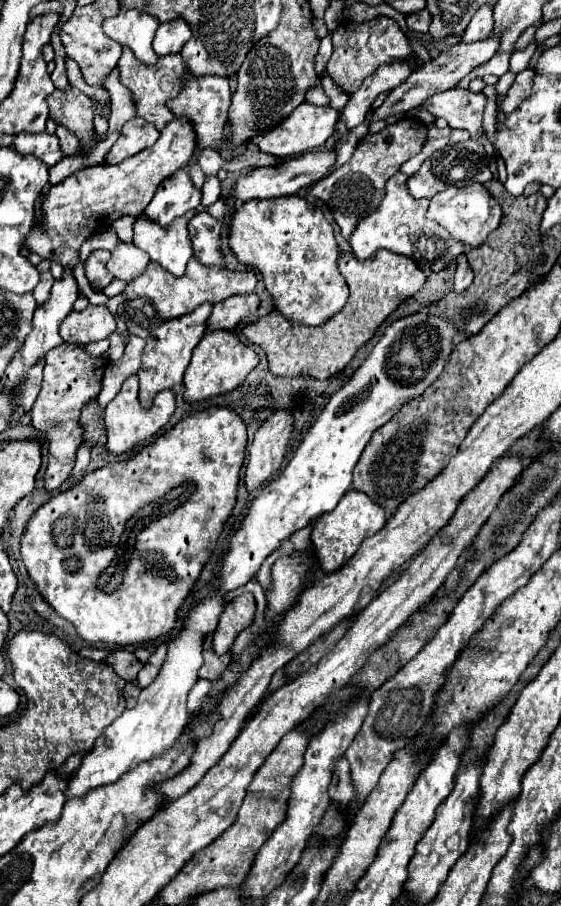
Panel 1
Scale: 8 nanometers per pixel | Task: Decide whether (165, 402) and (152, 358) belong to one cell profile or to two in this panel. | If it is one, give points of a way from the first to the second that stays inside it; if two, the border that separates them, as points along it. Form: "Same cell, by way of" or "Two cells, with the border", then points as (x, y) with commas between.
Two cells, with the border (137, 374), (138, 384), (140, 385), (139, 401), (143, 409), (150, 409), (155, 395), (161, 391), (171, 390), (175, 394)

